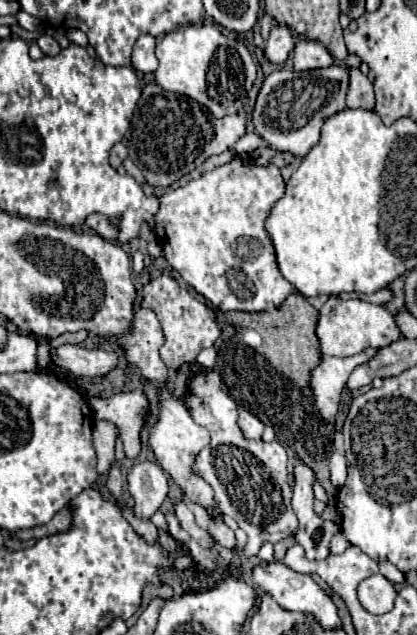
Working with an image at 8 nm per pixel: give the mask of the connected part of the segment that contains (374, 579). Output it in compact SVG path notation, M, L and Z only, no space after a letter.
M374 574L362 580L358 586L358 600L370 614L386 614L388 610L392 610L394 598L394 584L382 574Z

